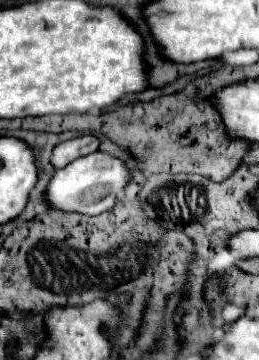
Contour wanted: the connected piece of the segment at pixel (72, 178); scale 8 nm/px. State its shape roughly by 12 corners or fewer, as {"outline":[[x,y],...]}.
{"outline":[[94,152],[56,170],[52,208],[94,216],[110,210],[132,174]]}

